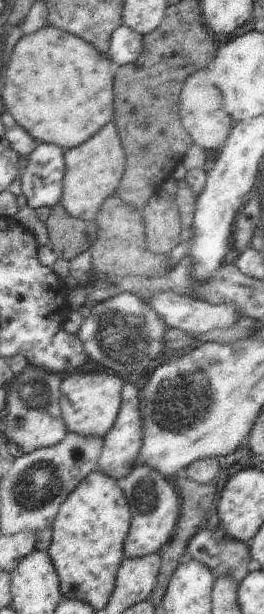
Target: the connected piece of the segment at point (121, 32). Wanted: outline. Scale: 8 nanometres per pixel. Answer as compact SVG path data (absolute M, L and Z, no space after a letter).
M121 24L111 35L108 56L115 67L122 67L134 63L141 56L143 47L144 36Z

